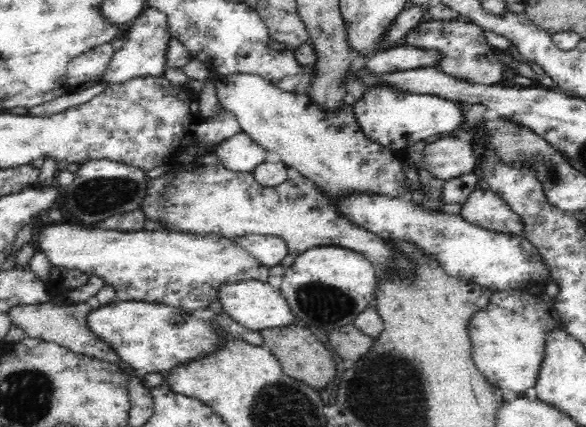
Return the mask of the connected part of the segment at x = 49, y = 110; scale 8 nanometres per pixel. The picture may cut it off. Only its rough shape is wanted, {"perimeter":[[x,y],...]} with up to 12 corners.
{"perimeter":[[106,83],[28,107],[27,116],[43,118],[78,107],[100,94]]}

